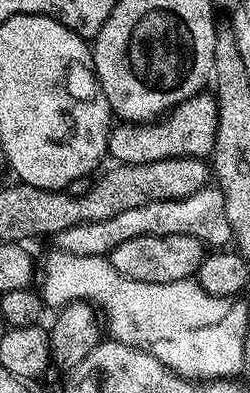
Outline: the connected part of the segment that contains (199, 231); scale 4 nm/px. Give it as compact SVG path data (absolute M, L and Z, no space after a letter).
M206 187L195 191L195 195L190 197L152 201L141 207L131 207L110 217L103 217L99 221L82 221L80 225L72 225L56 234L55 241L58 250L74 253L76 257L104 257L119 247L119 243L127 243L127 239L135 239L139 235L191 235L200 238L206 246L213 247L229 245L233 233L228 225L220 188Z

